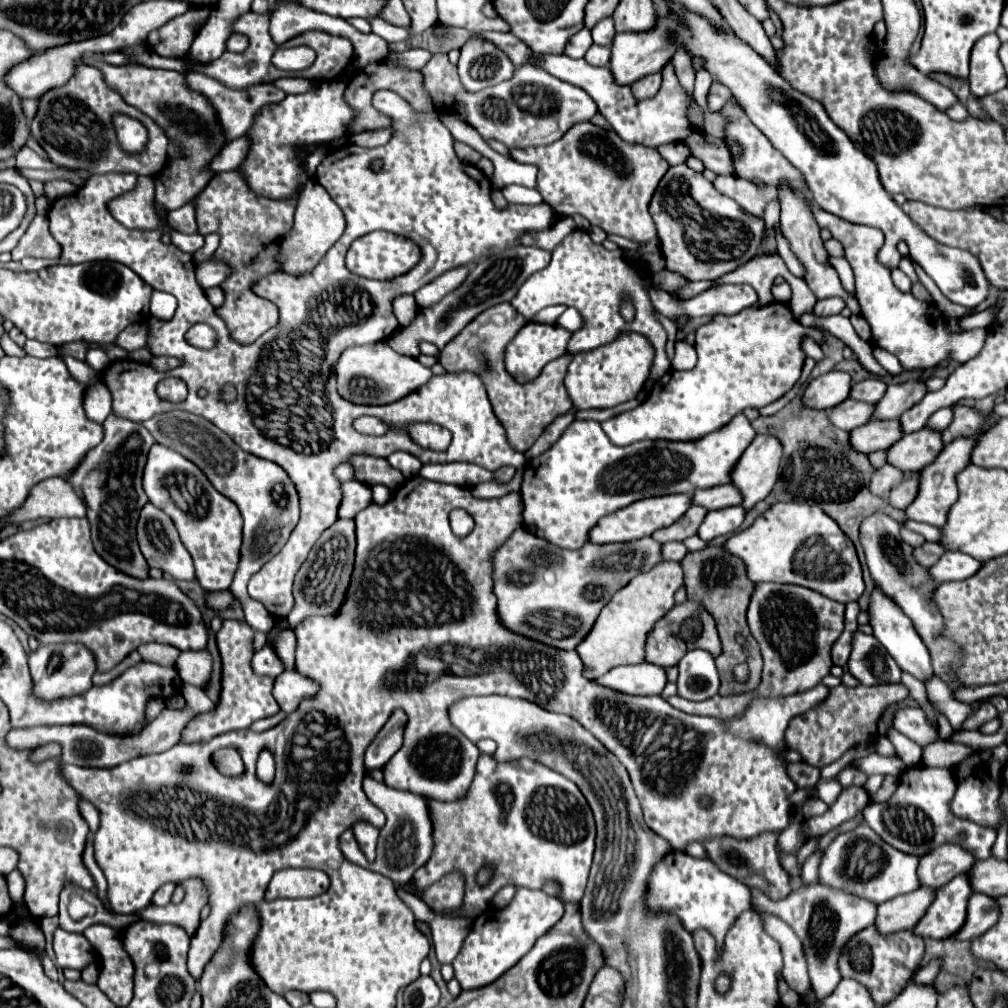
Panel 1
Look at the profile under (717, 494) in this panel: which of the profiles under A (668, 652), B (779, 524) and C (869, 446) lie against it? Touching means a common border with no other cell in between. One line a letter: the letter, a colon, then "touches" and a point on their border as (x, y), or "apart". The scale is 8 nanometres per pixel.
A: apart
B: apart
C: apart

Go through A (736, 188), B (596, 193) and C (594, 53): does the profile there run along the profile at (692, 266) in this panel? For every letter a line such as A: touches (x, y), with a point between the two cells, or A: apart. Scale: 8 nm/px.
A: touches (735, 201)
B: touches (649, 202)
C: apart

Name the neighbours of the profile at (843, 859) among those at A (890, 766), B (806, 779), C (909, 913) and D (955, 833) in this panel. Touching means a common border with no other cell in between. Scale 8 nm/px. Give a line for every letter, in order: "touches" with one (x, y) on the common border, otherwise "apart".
A: apart
B: apart
C: touches (899, 896)
D: touches (888, 843)

